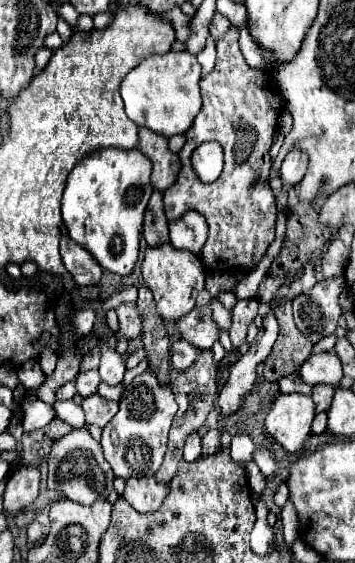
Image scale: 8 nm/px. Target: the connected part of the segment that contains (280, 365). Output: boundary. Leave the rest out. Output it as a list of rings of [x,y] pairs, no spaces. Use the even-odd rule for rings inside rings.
[[[285,300],[275,304],[275,318],[279,322],[279,336],[265,360],[265,380],[277,382],[281,376],[293,374],[301,368],[301,364],[311,356],[313,342],[307,340],[295,326],[291,316],[291,302]]]

